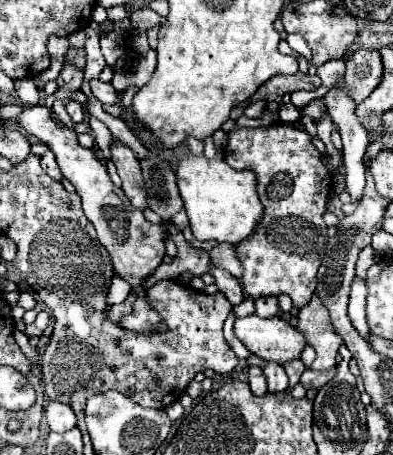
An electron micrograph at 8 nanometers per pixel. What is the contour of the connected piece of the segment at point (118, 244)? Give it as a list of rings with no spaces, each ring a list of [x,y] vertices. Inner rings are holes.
[[[44,105],[26,107],[22,111],[22,115],[18,117],[18,125],[26,133],[30,133],[30,135],[38,137],[42,143],[46,143],[48,149],[56,155],[56,161],[58,161],[58,167],[60,167],[62,175],[76,187],[76,193],[82,197],[82,209],[84,209],[86,217],[94,225],[100,243],[110,253],[114,275],[128,281],[130,291],[138,295],[138,303],[134,303],[132,313],[124,315],[118,325],[122,325],[122,329],[128,329],[132,333],[144,333],[144,335],[162,333],[162,323],[164,321],[152,309],[152,305],[146,301],[146,289],[142,289],[142,283],[156,271],[156,267],[164,259],[164,239],[166,239],[164,225],[150,223],[142,215],[140,209],[134,209],[130,205],[130,201],[122,193],[122,189],[112,183],[106,167],[102,165],[102,161],[98,161],[96,153],[92,149],[84,149],[78,143],[78,135],[74,131],[70,131],[54,115],[54,111],[50,107],[44,107]]]

